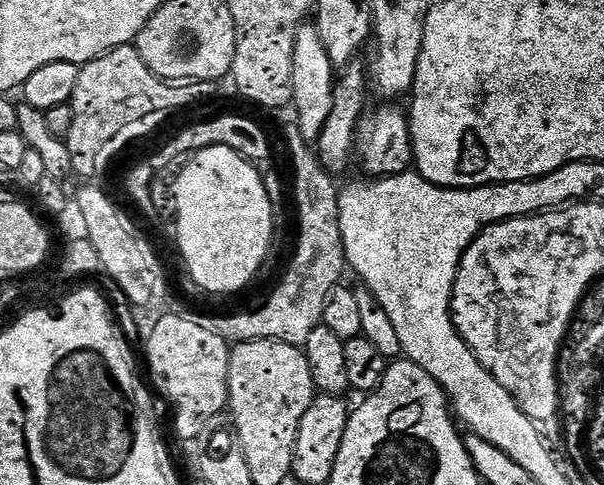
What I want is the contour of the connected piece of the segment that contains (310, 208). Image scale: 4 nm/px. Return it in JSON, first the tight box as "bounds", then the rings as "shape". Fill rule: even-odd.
{"bounds":[203,123,347,347],"shape":[[[296,123],[289,125],[289,130],[285,133],[285,141],[289,144],[289,153],[293,156],[293,173],[297,178],[294,179],[293,185],[297,190],[292,190],[291,197],[297,200],[297,250],[293,253],[293,262],[289,265],[289,270],[285,273],[285,278],[277,285],[277,290],[269,297],[269,302],[262,309],[257,309],[254,313],[249,313],[246,317],[209,317],[204,318],[203,324],[207,327],[207,331],[215,331],[215,335],[225,338],[230,343],[238,341],[282,341],[283,343],[291,343],[298,347],[304,347],[307,339],[311,339],[311,331],[315,331],[315,327],[322,324],[321,316],[323,315],[323,307],[327,303],[327,299],[331,295],[333,289],[338,288],[342,284],[341,276],[347,273],[347,262],[345,259],[345,248],[343,247],[343,239],[341,238],[341,228],[339,227],[339,185],[336,185],[334,174],[330,173],[321,163],[321,158],[315,152],[314,146],[303,139],[303,135],[299,131]]]}

